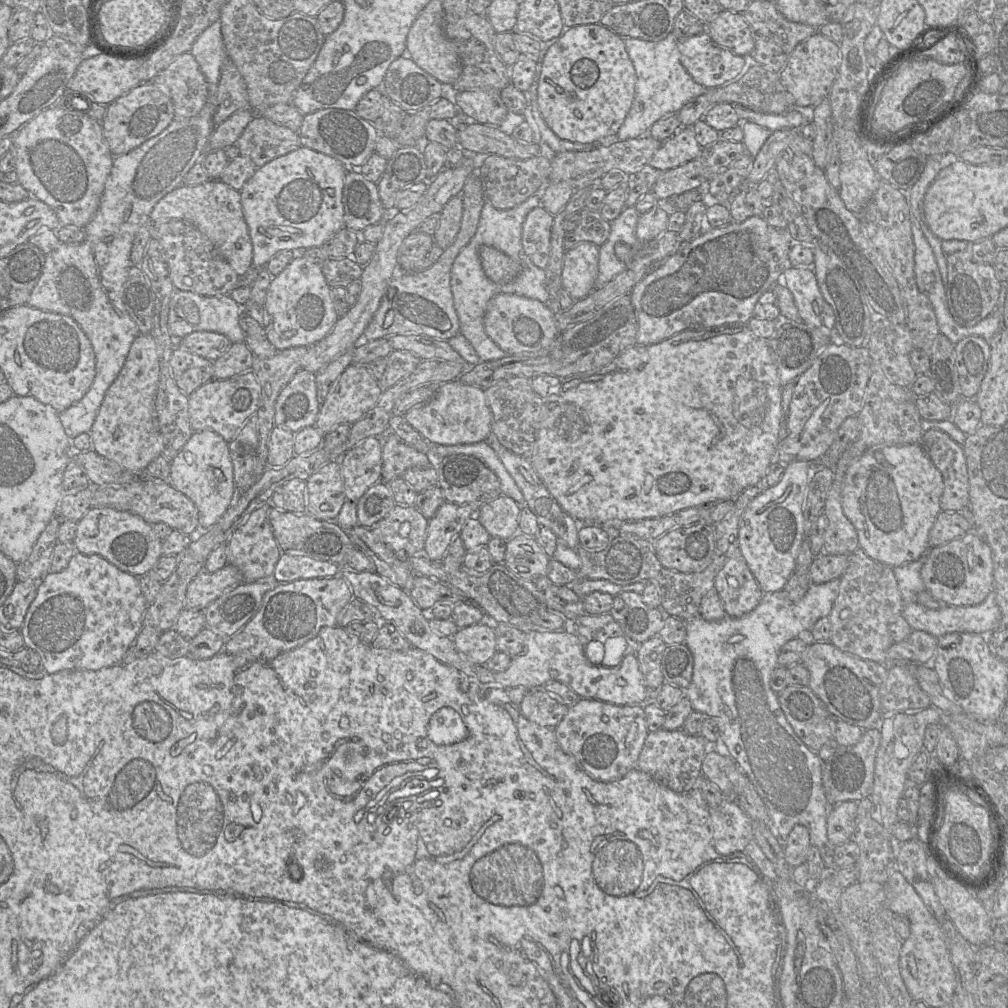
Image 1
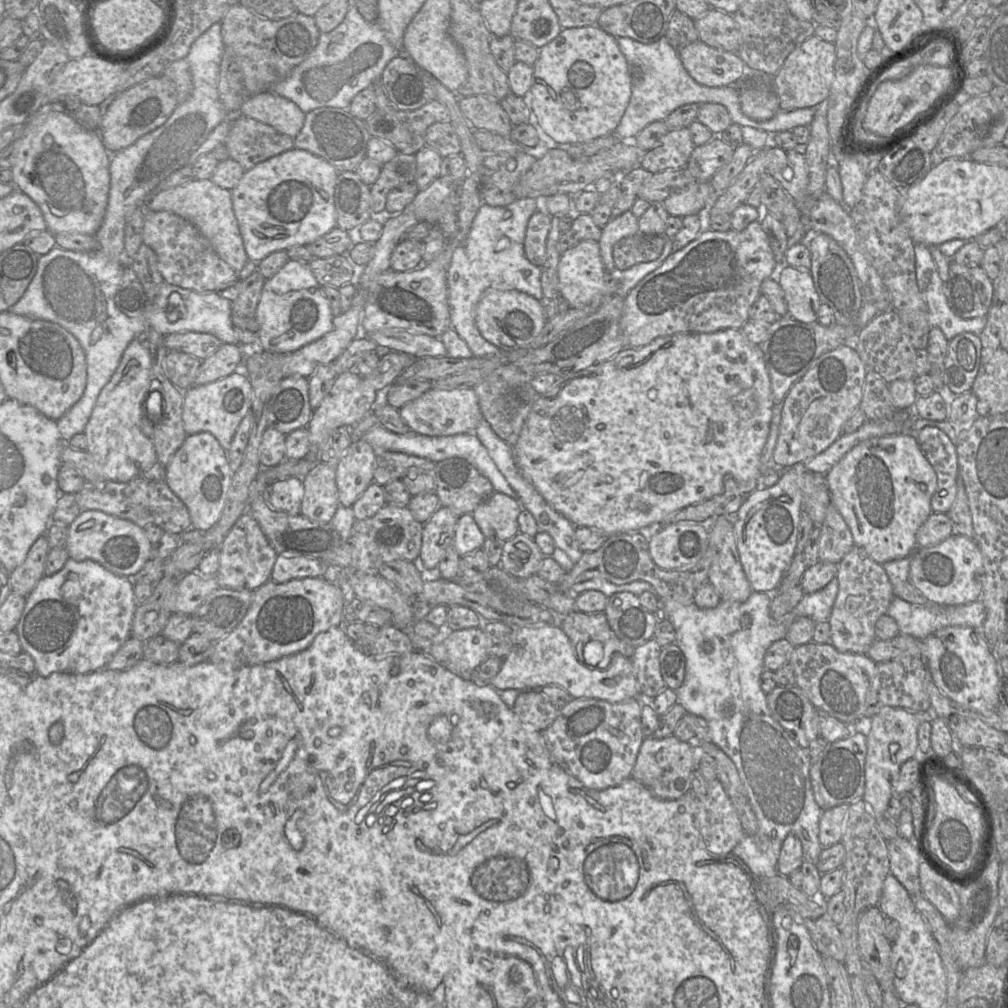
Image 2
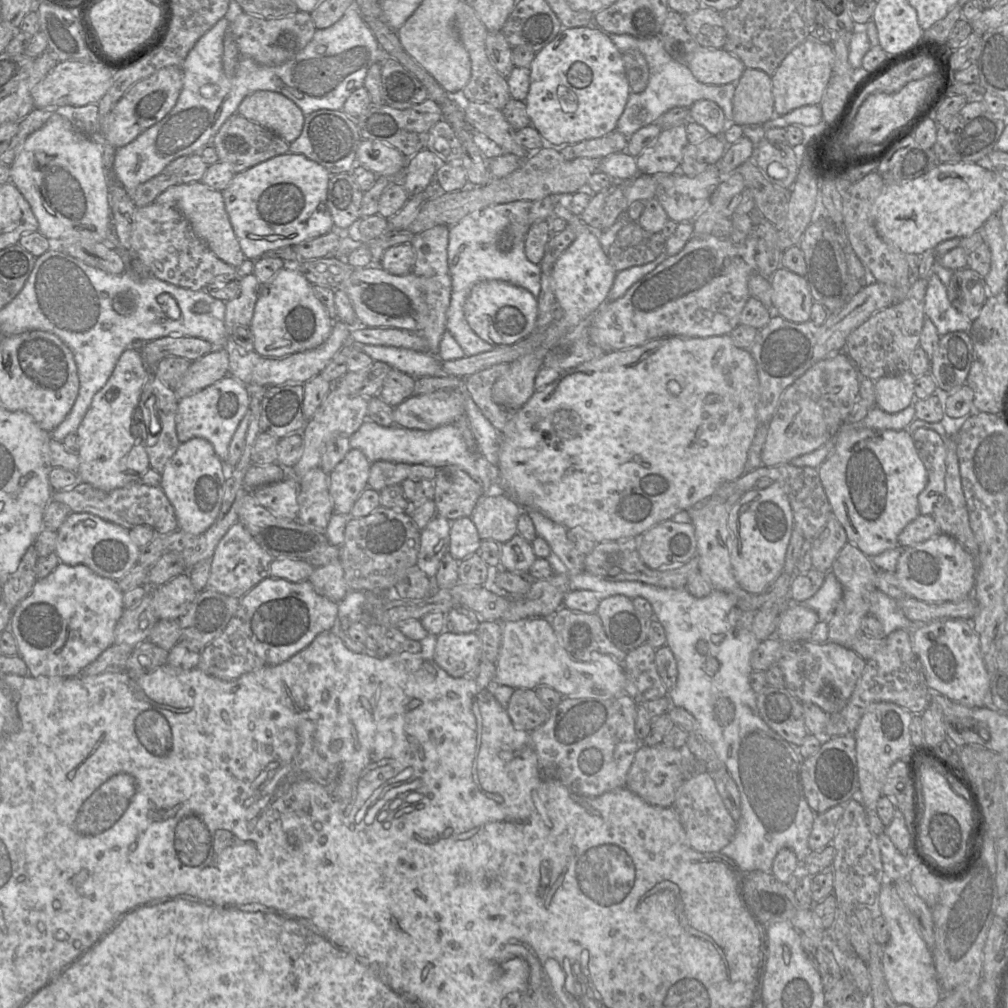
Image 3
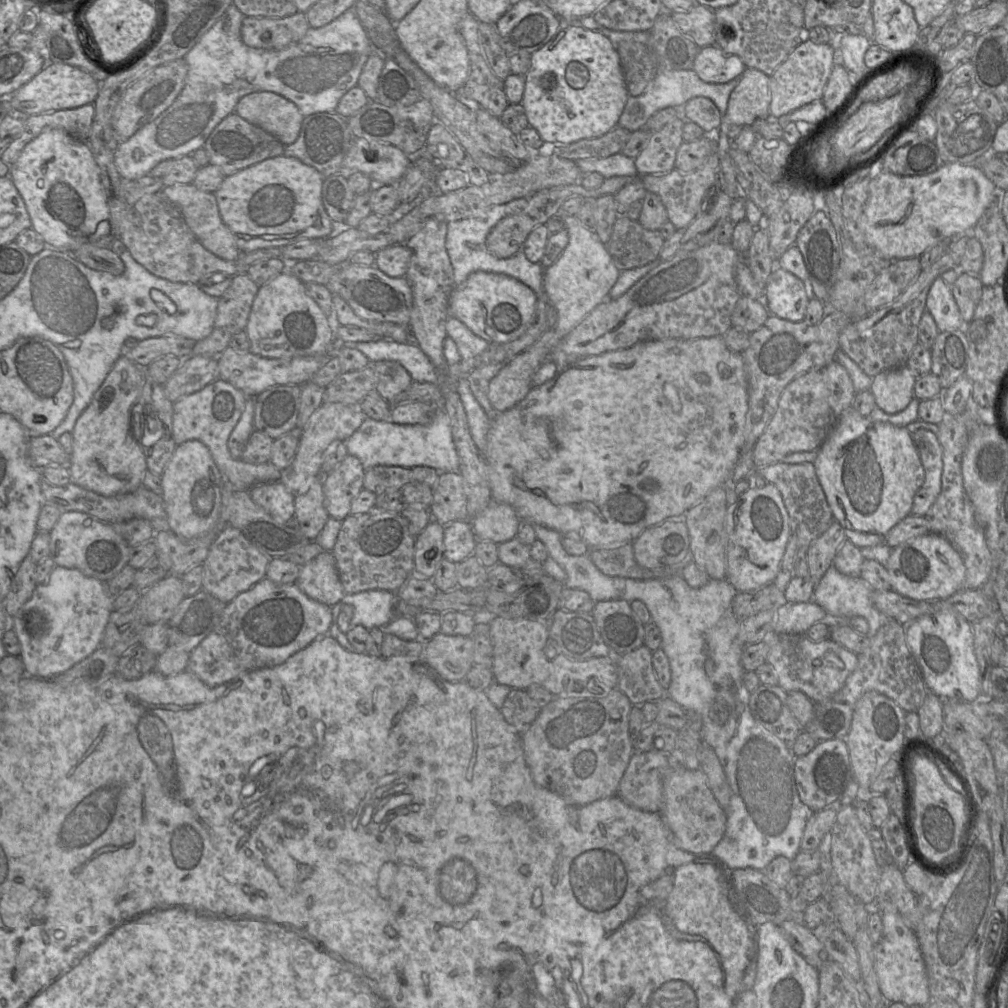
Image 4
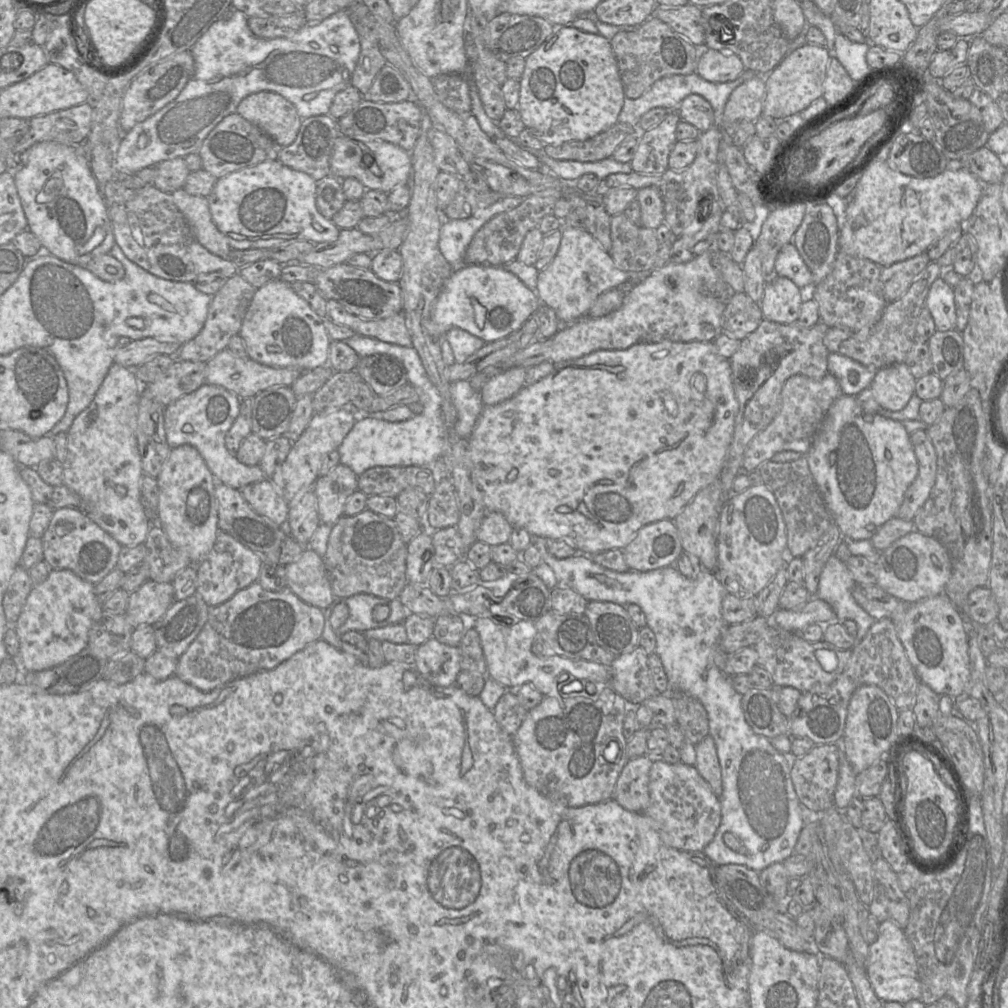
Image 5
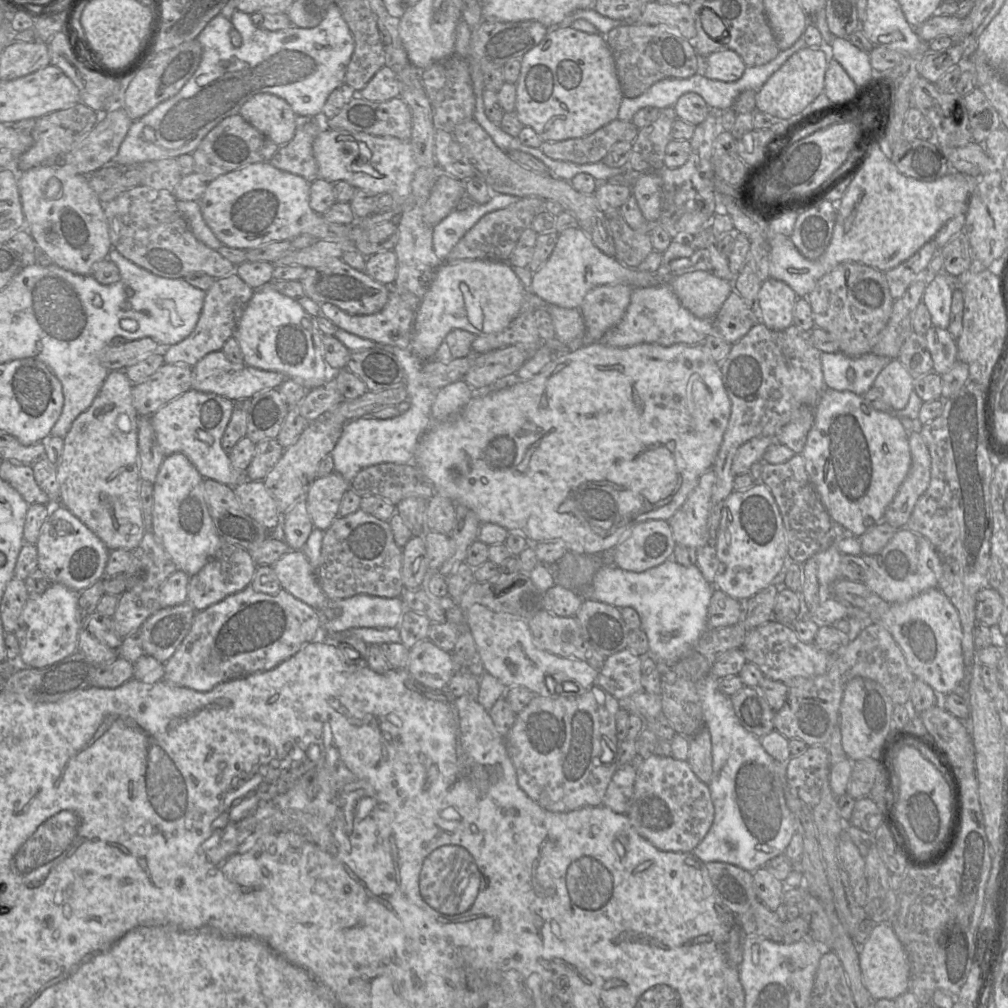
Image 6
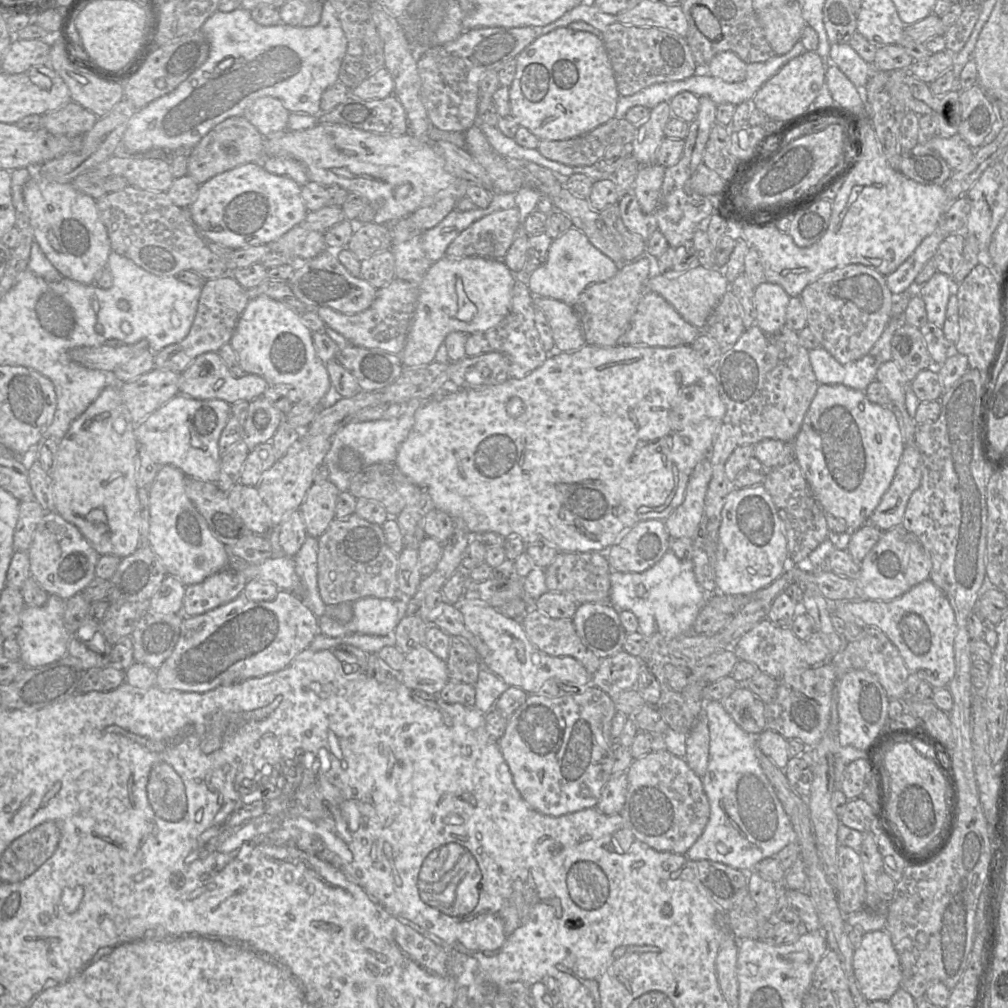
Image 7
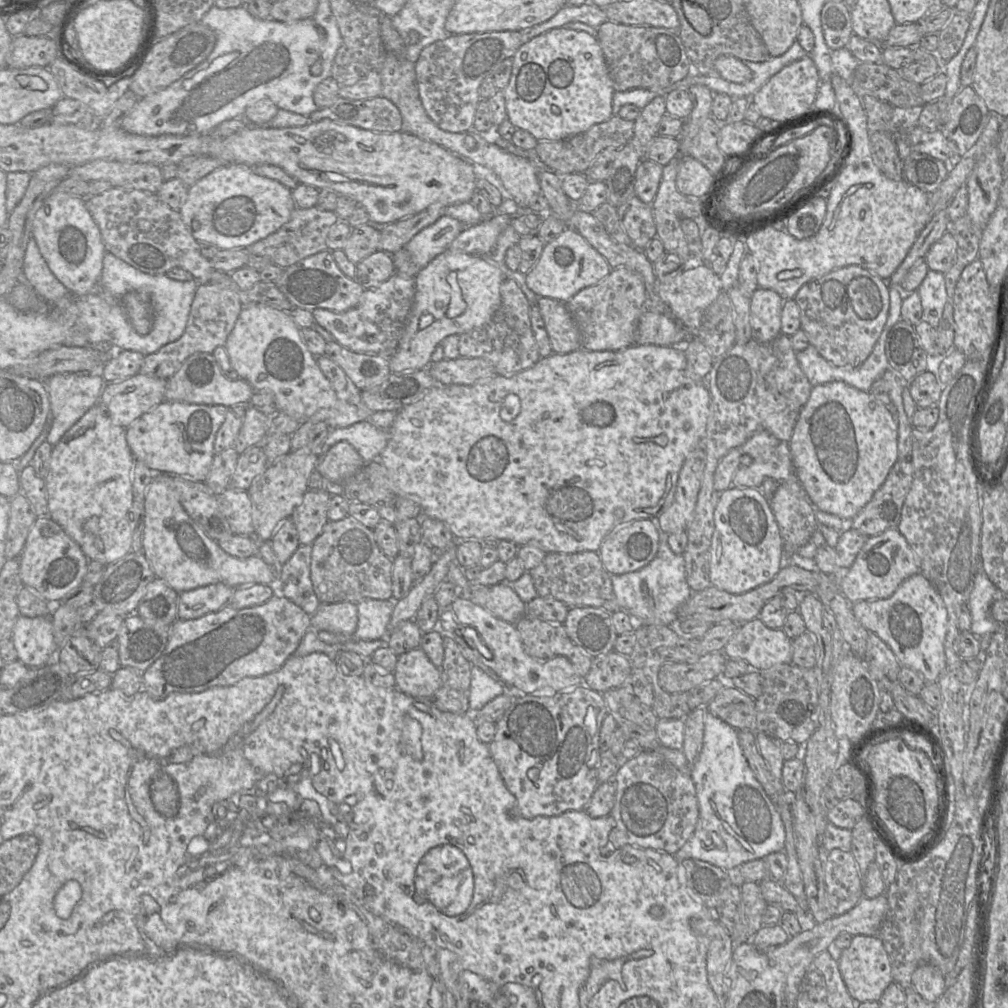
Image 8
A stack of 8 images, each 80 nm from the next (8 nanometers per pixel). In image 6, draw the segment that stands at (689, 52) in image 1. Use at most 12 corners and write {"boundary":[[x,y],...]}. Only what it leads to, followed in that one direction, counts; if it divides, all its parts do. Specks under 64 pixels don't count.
{"boundary":[[733,50],[703,59],[702,75],[739,80],[746,65]]}

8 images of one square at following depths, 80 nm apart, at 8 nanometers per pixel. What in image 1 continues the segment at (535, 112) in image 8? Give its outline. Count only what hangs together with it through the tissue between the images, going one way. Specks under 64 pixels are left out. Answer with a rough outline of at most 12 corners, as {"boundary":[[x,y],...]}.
{"boundary":[[566,28],[537,100],[561,139],[617,135],[636,73],[623,38]]}

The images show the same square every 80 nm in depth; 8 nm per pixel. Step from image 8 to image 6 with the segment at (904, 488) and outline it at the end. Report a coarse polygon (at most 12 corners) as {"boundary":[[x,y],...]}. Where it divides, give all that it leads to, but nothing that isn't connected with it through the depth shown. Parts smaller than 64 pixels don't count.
{"boundary":[[909,435],[911,467],[881,521],[907,526],[931,480],[931,456]]}

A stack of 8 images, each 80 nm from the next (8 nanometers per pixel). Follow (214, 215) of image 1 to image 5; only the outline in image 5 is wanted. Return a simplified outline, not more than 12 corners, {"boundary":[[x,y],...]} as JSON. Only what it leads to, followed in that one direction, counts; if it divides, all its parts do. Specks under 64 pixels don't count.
{"boundary":[[171,195],[196,240],[228,258],[232,248],[212,219],[207,197]]}

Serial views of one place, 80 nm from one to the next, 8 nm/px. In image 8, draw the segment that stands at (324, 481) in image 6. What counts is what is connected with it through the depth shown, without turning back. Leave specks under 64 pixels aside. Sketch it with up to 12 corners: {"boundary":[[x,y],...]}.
{"boundary":[[308,489],[294,509],[300,545],[312,545],[328,522],[331,493]]}

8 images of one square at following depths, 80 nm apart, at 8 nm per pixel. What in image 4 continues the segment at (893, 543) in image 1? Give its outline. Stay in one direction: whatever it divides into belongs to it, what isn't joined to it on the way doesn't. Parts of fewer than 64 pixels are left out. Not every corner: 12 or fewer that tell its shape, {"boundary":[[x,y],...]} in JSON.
{"boundary":[[841,414],[813,465],[860,549],[925,480],[907,428]]}

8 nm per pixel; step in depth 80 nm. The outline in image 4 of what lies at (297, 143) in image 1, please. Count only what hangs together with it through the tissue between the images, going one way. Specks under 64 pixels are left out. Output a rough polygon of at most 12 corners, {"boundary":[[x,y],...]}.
{"boundary":[[236,112],[203,148],[225,176],[285,145]]}

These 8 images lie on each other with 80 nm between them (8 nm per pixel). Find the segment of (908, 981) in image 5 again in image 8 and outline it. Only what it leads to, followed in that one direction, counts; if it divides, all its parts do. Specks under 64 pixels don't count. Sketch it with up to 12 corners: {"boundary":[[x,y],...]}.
{"boundary":[[855,935],[836,952],[856,1002],[878,1001],[894,982],[878,936]]}

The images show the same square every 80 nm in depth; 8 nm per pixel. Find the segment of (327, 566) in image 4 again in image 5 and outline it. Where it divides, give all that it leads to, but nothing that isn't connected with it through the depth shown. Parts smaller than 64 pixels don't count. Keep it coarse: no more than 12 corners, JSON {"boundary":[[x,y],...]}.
{"boundary":[[306,548],[284,566],[287,587],[325,610],[335,600],[324,560]]}

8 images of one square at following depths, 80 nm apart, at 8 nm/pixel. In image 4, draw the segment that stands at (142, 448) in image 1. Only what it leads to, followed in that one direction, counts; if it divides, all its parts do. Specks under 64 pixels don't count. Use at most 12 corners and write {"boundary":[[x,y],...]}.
{"boundary":[[121,355],[72,430],[71,483],[142,486],[129,411],[143,368]]}

